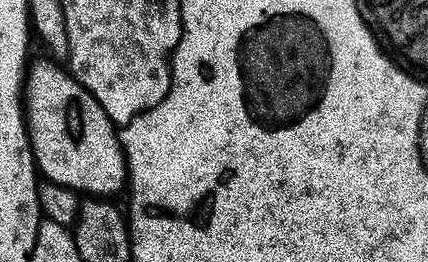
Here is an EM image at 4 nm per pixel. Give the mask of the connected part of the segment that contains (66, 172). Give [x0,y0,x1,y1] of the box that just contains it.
[23,58,127,198]

